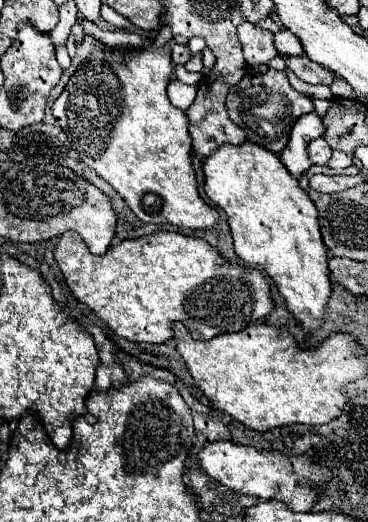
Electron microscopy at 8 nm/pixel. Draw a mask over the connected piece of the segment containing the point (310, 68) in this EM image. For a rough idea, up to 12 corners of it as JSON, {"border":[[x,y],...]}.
{"border":[[293,57],[291,71],[305,83],[331,85],[333,73],[309,57]]}

